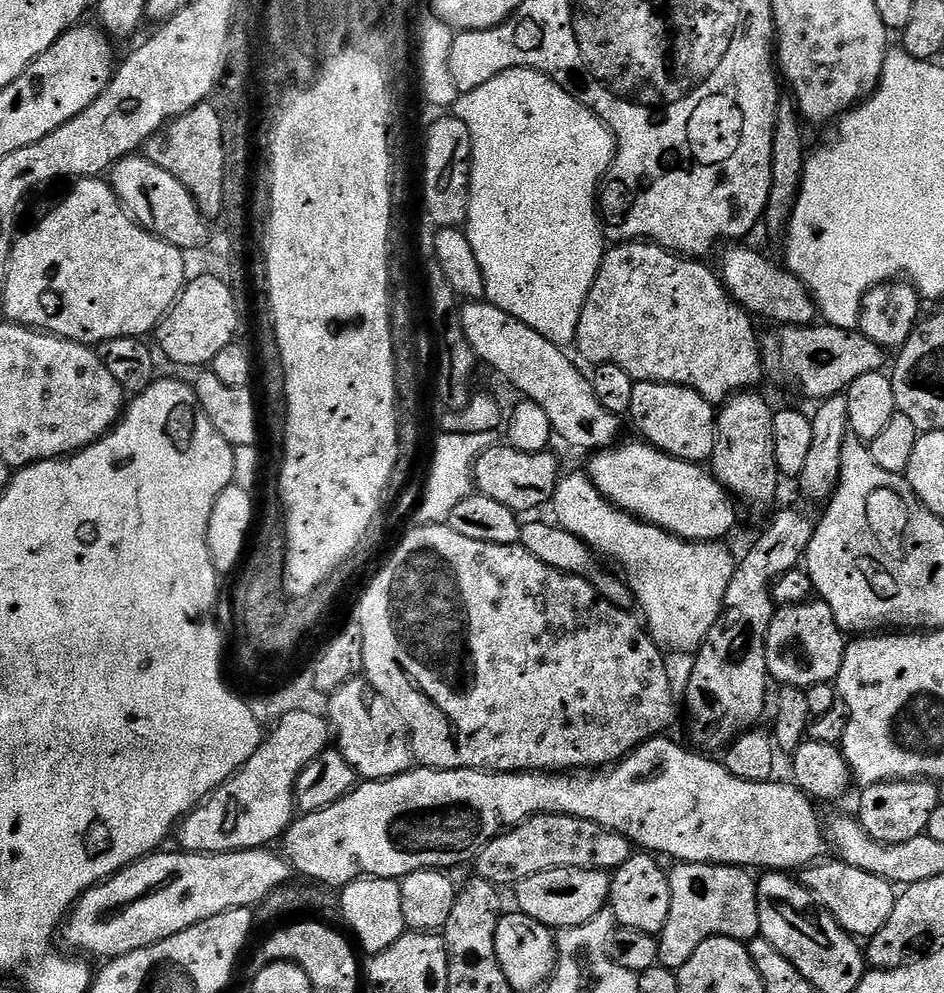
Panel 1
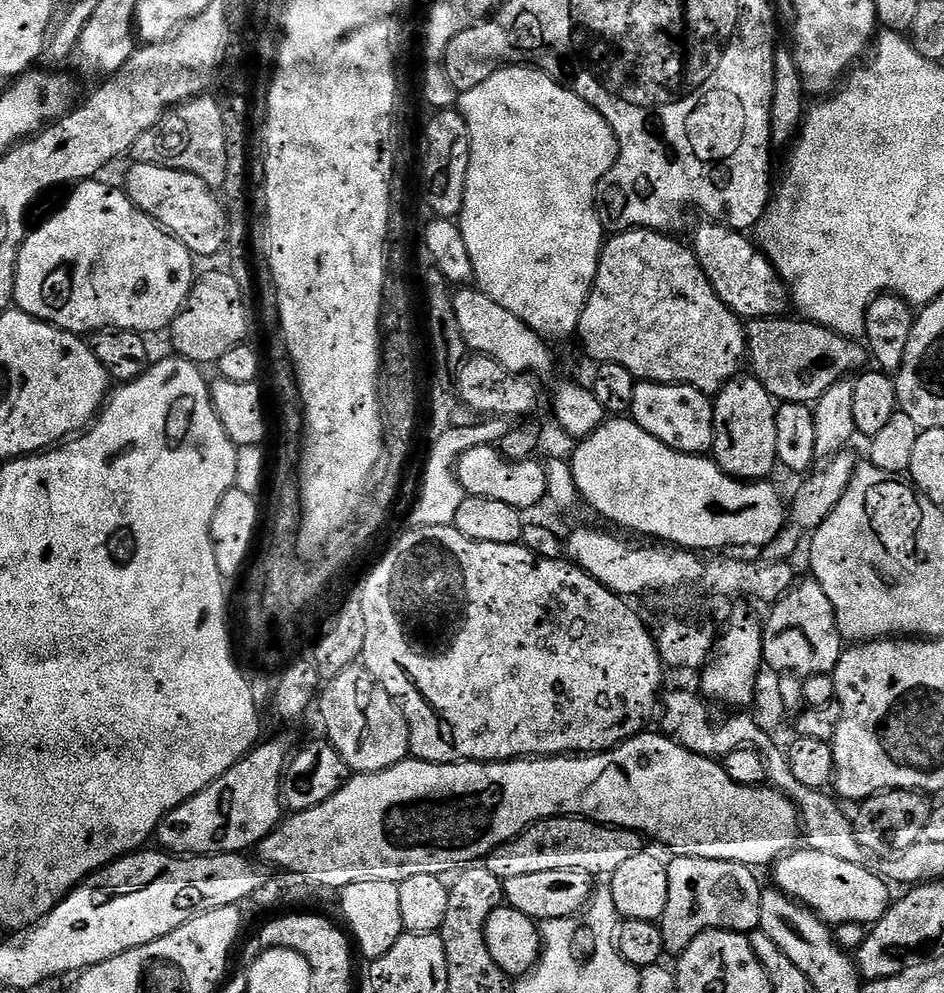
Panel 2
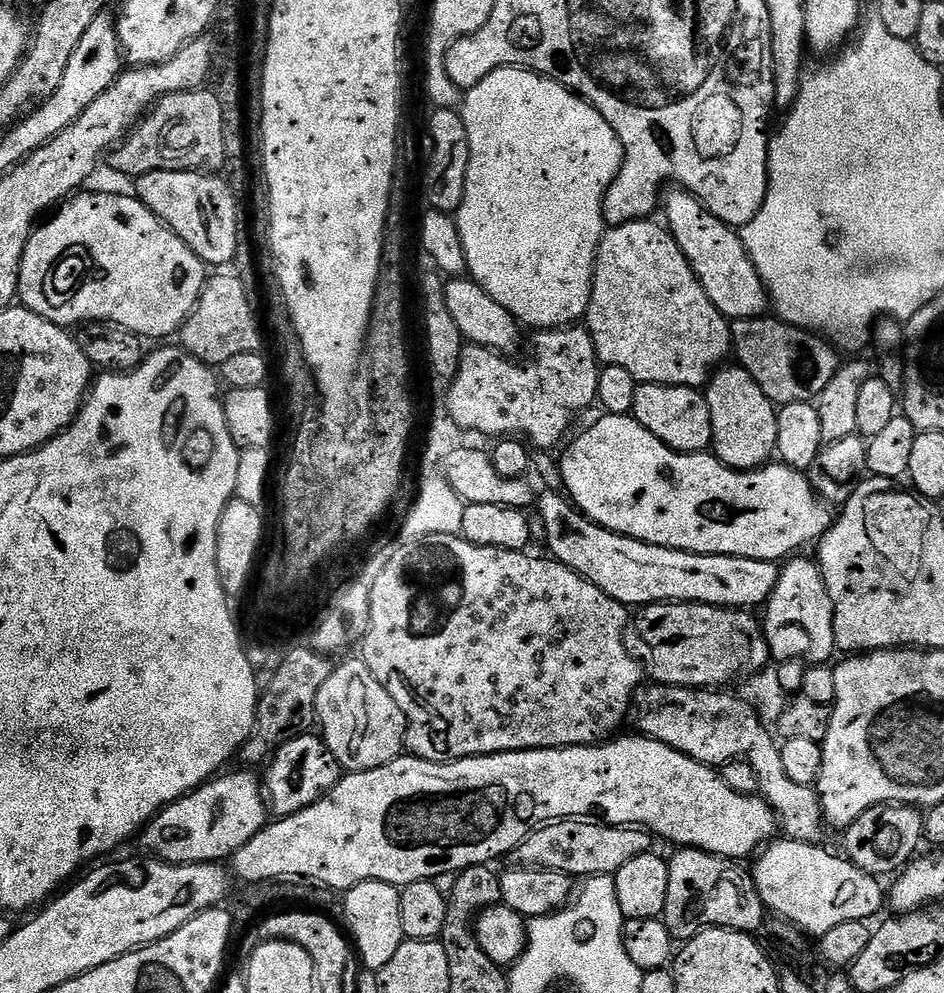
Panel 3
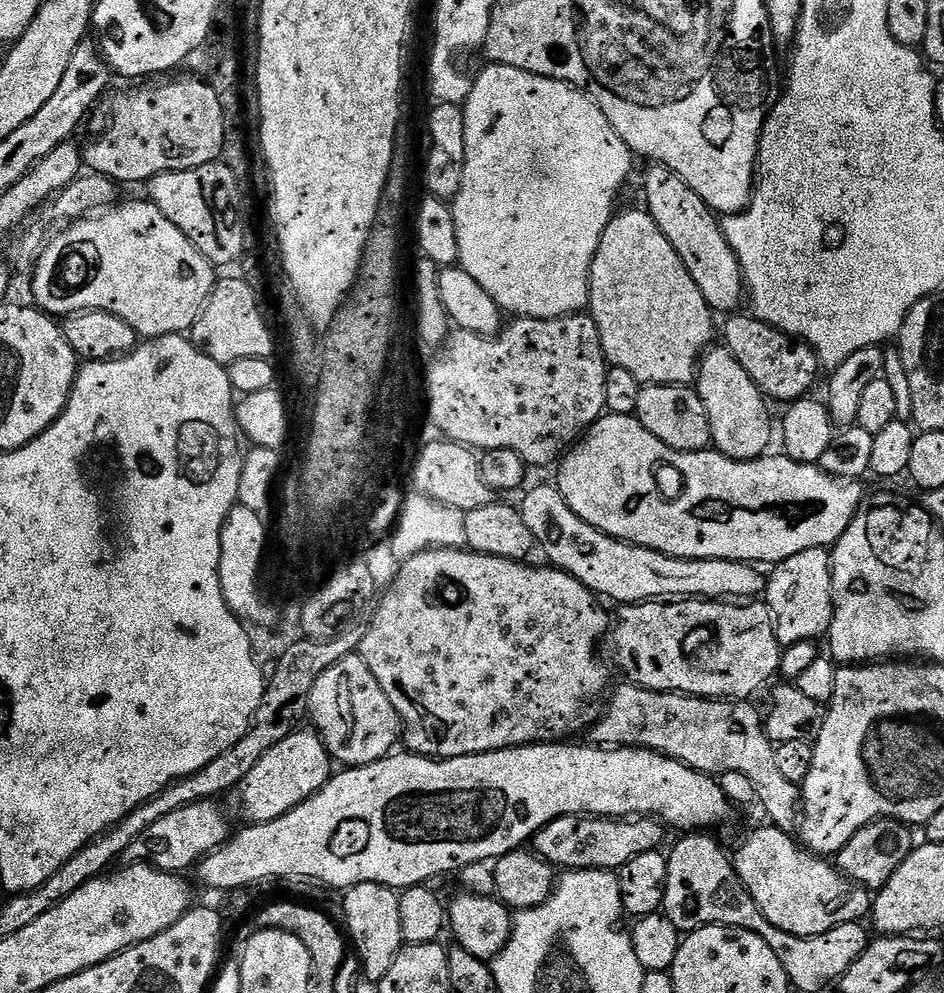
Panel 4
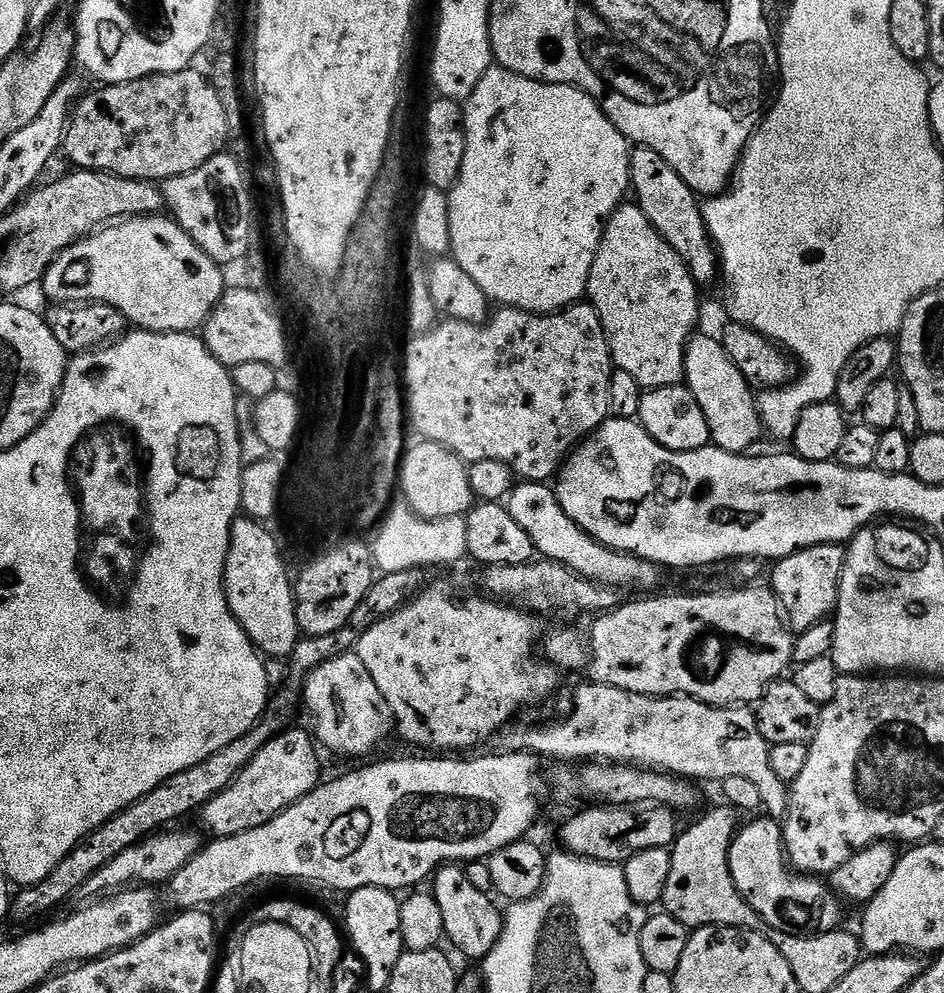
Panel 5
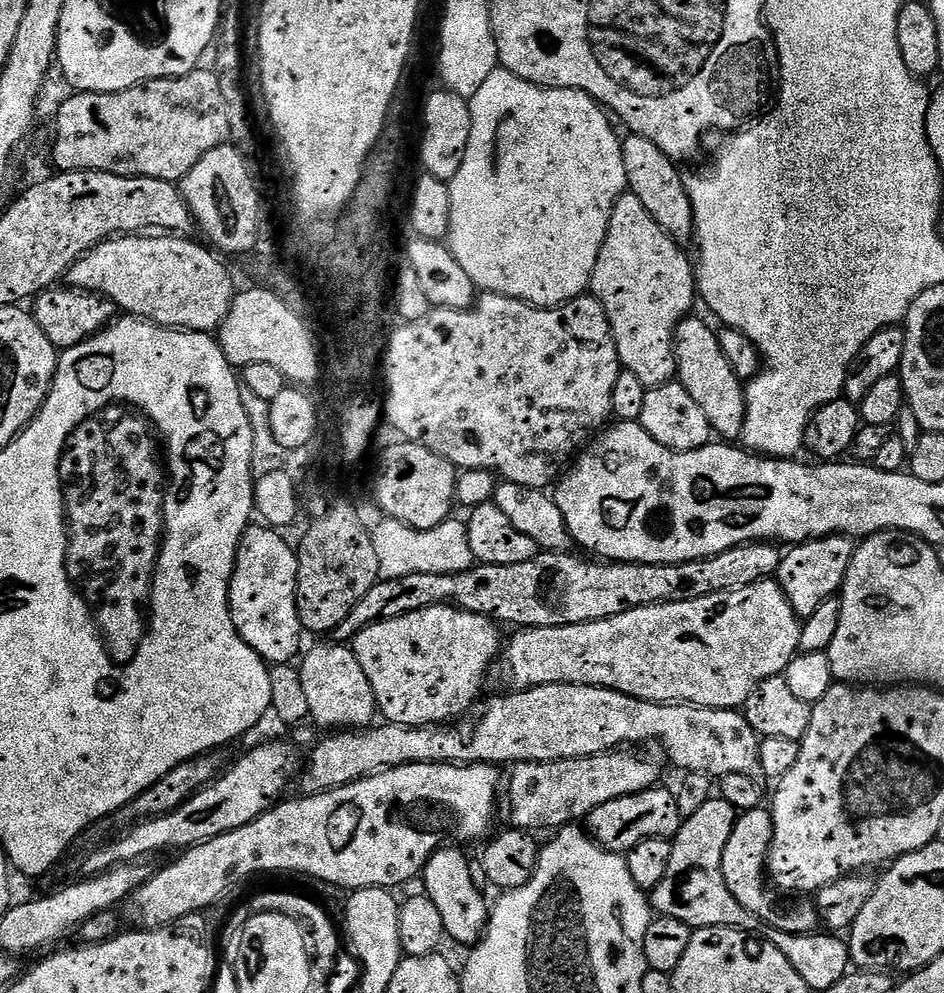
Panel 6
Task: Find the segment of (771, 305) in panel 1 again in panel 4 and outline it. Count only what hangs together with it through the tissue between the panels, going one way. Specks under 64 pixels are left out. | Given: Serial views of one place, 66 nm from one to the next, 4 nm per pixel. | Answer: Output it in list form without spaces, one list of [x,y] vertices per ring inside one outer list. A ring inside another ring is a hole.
[[[664,164],[647,165],[648,173],[644,176],[644,200],[646,210],[658,222],[658,230],[666,234],[670,246],[678,250],[678,258],[690,270],[690,278],[702,290],[713,313],[732,314],[737,311],[740,299],[745,299],[746,285],[744,272],[740,269],[740,260],[728,244],[721,221],[717,213],[686,183],[683,176],[670,170]]]

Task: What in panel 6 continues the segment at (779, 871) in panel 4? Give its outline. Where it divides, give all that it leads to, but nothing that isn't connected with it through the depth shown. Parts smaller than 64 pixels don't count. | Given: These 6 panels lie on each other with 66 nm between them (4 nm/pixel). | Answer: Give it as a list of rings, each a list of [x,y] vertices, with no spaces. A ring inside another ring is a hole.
[[[761,806],[742,812],[737,815],[734,834],[730,834],[730,842],[726,842],[726,850],[722,850],[722,878],[726,878],[726,887],[730,889],[730,894],[738,898],[741,906],[746,906],[750,914],[759,916],[765,925],[776,928],[778,931],[791,932],[793,935],[815,933],[820,924],[820,913],[816,910],[816,905],[808,898],[788,898],[785,904],[776,904],[777,893],[767,892],[764,889],[766,884],[766,861],[768,859],[768,846],[772,842],[772,813],[767,807]]]

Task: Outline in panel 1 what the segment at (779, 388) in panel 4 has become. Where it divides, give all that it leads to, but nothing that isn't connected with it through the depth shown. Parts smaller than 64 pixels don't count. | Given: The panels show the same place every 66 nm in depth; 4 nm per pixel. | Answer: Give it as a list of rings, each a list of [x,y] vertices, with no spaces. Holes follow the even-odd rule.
[[[827,322],[780,326],[776,332],[763,333],[762,355],[765,373],[777,372],[788,384],[797,384],[812,402],[847,393],[850,382],[862,374],[881,371],[885,367],[886,349],[872,342],[858,330],[836,328]]]

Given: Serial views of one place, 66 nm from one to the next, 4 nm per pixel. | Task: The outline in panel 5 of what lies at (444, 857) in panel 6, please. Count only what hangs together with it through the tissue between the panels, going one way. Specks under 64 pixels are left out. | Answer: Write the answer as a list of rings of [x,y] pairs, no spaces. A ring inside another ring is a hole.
[[[455,863],[436,869],[430,880],[430,891],[442,909],[442,926],[447,943],[452,943],[466,959],[480,962],[490,954],[490,950],[494,950],[504,929],[504,917],[501,909],[492,905],[493,897],[478,890],[471,875],[460,868],[463,867]]]

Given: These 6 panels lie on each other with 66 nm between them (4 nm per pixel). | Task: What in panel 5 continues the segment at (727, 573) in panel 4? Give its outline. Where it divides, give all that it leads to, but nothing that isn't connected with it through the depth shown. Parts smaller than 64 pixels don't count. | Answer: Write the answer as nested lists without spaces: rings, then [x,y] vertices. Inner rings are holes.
[[[517,483],[506,497],[506,507],[510,518],[514,518],[514,522],[518,522],[518,526],[522,526],[522,530],[526,530],[526,534],[530,534],[530,542],[534,542],[537,553],[543,559],[557,560],[559,564],[564,564],[567,568],[571,568],[573,572],[585,576],[587,580],[596,580],[599,584],[610,584],[620,590],[625,590],[624,588],[659,589],[656,587],[660,584],[661,565],[651,564],[649,560],[631,556],[629,552],[619,552],[613,548],[608,548],[590,534],[586,534],[586,530],[582,530],[582,526],[578,526],[578,522],[574,522],[574,518],[570,518],[570,514],[566,514],[566,510],[562,510],[555,491],[547,483]]]

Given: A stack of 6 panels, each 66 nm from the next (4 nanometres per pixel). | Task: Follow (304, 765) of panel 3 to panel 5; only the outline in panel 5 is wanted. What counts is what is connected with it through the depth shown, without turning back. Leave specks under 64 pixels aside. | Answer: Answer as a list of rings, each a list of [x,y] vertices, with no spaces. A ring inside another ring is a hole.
[[[297,726],[275,736],[234,778],[230,786],[217,796],[210,798],[203,808],[199,809],[198,817],[212,831],[213,837],[233,836],[246,830],[254,830],[275,818],[279,812],[284,812],[292,804],[296,804],[306,794],[320,787],[320,756],[316,753],[318,744],[311,735],[308,736]]]

